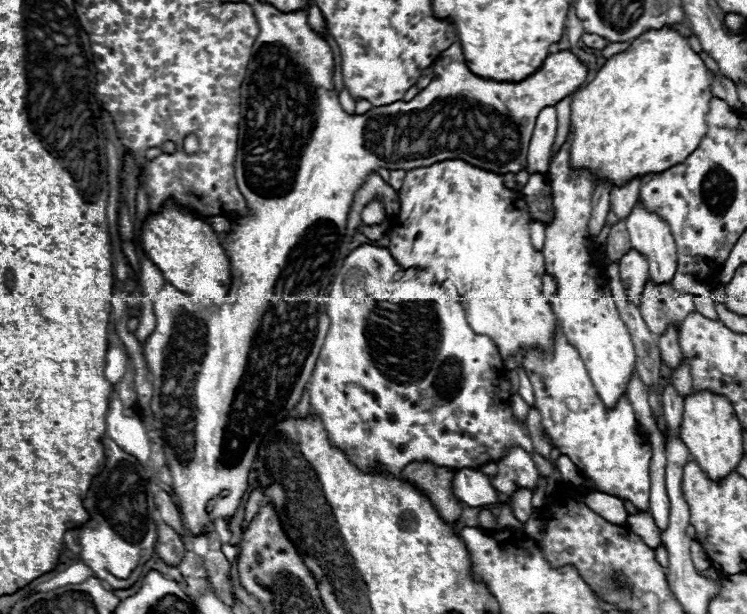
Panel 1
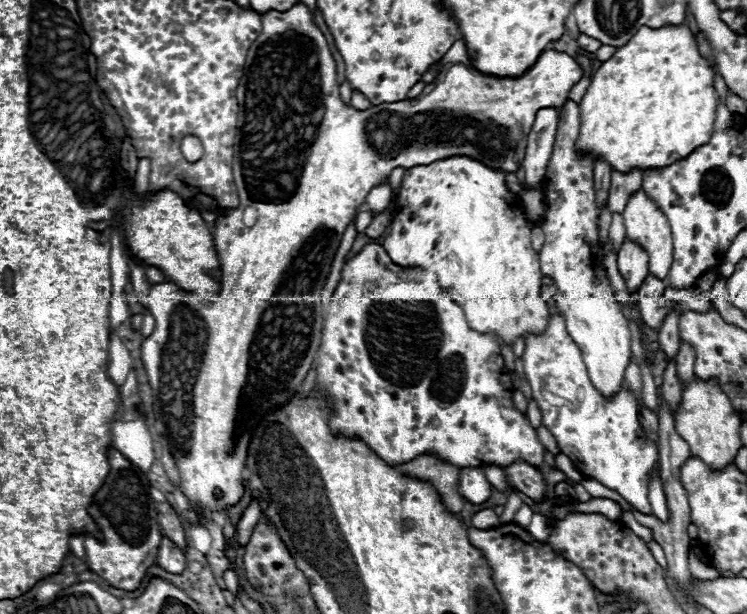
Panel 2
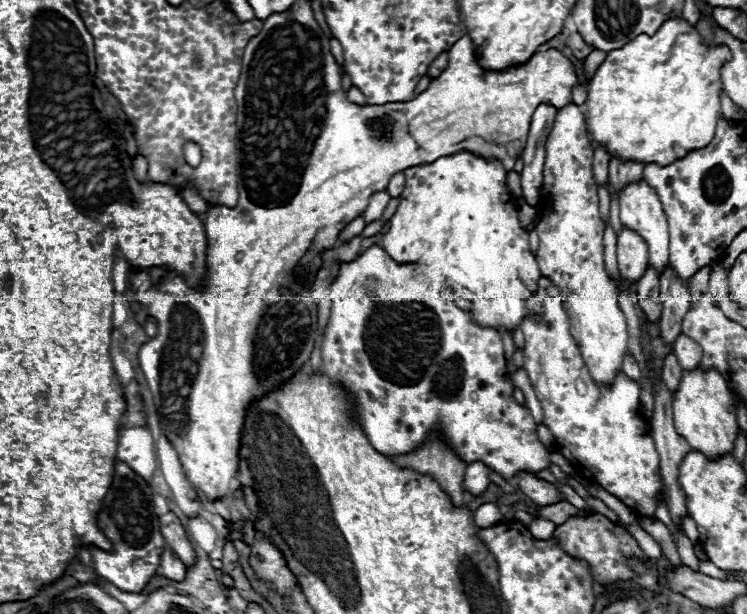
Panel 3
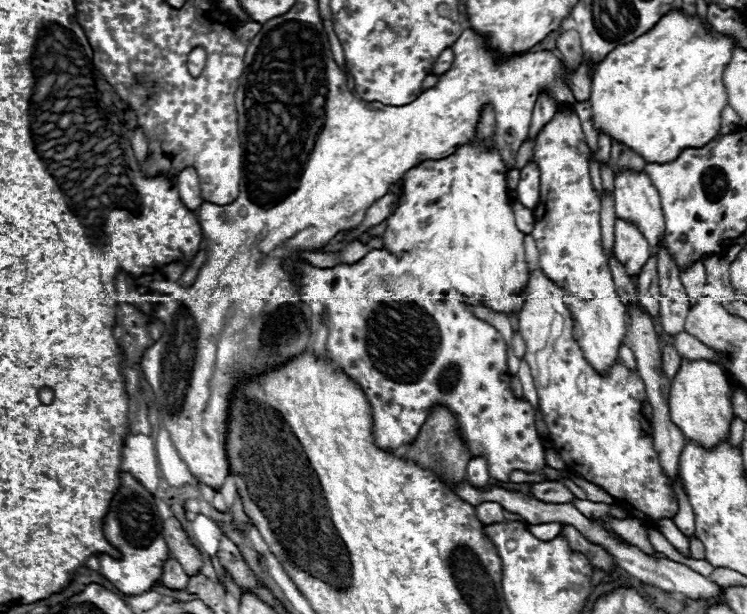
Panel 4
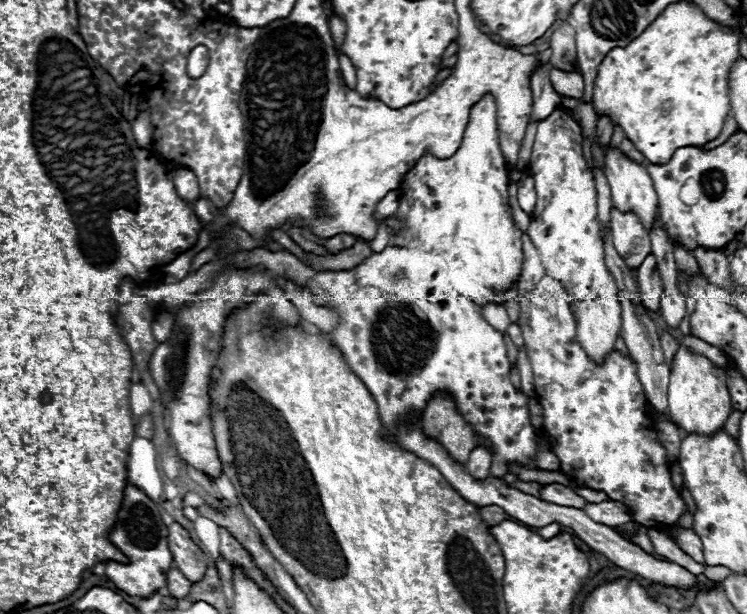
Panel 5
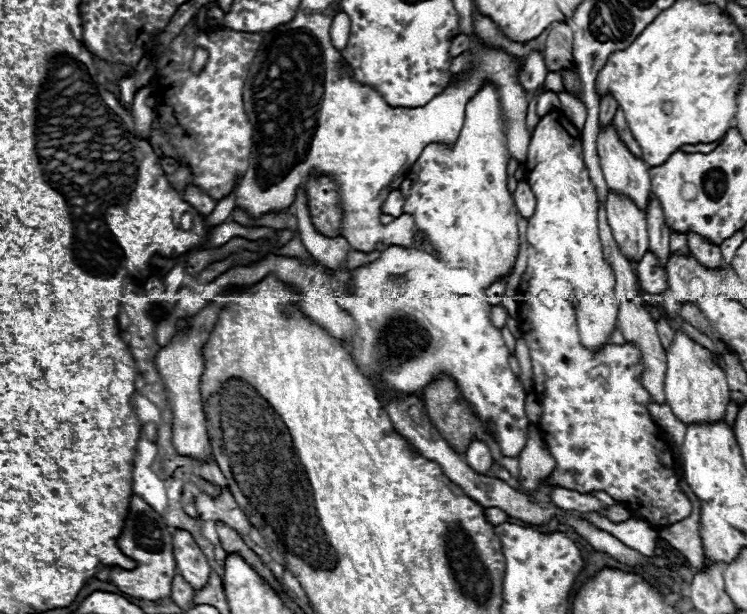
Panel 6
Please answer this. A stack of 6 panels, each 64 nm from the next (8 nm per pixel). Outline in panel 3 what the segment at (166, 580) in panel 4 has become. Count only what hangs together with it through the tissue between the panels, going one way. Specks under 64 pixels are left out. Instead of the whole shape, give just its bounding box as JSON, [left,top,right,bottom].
[158,546,186,580]

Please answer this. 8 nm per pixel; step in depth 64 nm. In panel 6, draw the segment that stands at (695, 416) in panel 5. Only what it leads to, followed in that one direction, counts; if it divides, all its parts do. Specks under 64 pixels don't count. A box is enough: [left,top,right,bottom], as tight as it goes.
[664,330,730,426]

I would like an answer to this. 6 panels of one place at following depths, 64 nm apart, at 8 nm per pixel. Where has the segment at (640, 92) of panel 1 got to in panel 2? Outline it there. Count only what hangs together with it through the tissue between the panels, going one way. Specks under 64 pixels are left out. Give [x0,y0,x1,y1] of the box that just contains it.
[576,26,718,172]

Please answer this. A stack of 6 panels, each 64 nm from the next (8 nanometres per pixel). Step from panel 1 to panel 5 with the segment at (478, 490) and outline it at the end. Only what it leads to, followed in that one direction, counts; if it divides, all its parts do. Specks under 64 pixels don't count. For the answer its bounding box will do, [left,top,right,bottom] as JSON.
[466,448,492,480]

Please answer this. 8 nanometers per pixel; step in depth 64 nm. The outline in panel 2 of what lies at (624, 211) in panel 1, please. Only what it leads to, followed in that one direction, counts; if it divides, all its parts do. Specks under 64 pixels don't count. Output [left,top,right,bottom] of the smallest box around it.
[608,170,642,214]

